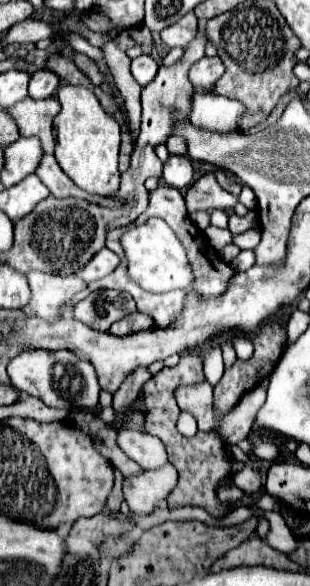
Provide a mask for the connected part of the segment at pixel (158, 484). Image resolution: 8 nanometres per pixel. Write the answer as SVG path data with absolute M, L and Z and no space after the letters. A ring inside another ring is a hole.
M171 462L155 470L143 470L123 480L125 500L135 514L149 514L157 506L159 500L167 498L167 494L177 484L177 470Z

